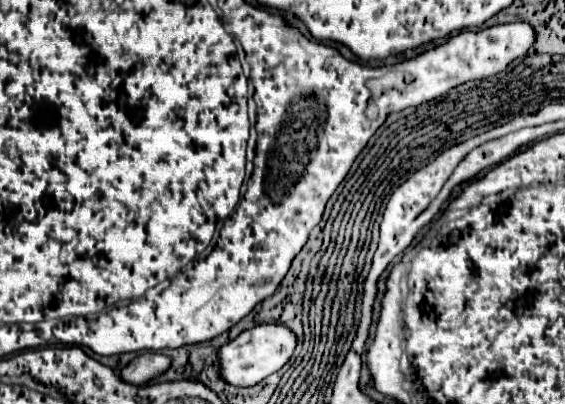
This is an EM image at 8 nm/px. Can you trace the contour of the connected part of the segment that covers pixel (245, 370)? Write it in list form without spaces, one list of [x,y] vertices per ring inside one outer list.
[[[255,325],[253,329],[243,331],[239,337],[235,337],[231,343],[221,347],[219,359],[221,359],[221,375],[227,383],[237,387],[249,387],[259,383],[261,379],[269,377],[271,373],[279,371],[293,355],[297,347],[297,335],[285,327],[285,325]]]

